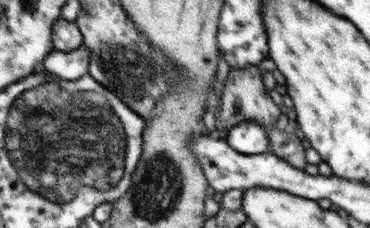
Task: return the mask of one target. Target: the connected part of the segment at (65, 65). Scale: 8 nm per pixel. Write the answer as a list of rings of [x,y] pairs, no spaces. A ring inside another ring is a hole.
[[[82,44],[71,52],[52,52],[42,64],[39,64],[39,69],[55,73],[63,80],[74,81],[88,74],[89,59],[88,46]]]

